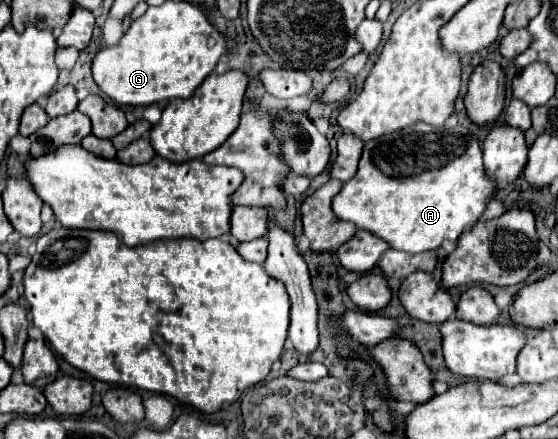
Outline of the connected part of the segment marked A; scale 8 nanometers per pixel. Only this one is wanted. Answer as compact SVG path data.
M415 123L407 129L365 143L359 171L343 185L341 193L333 199L333 211L339 219L351 221L359 229L367 229L373 235L385 239L393 249L423 253L439 249L445 239L457 241L463 231L477 223L495 193L497 185L485 173L481 143L475 133L463 135L451 129L447 131L443 127Z

